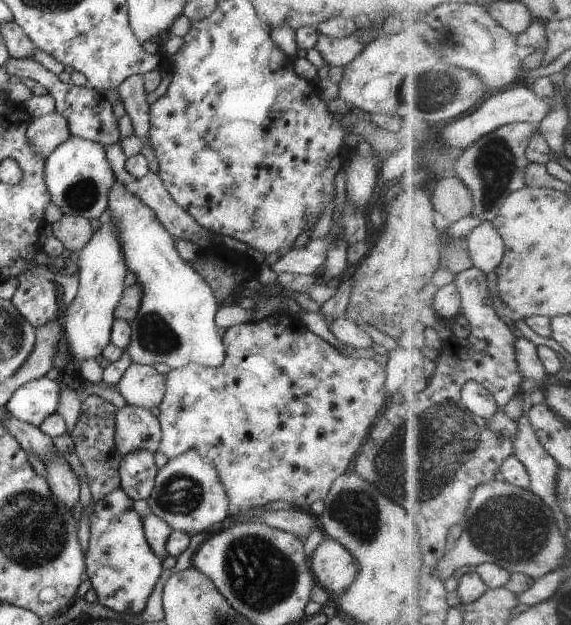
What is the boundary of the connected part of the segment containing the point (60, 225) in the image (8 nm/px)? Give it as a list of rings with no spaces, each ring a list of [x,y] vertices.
[[[62,215],[59,220],[51,223],[50,227],[65,250],[77,252],[94,233],[89,221],[85,217]]]

